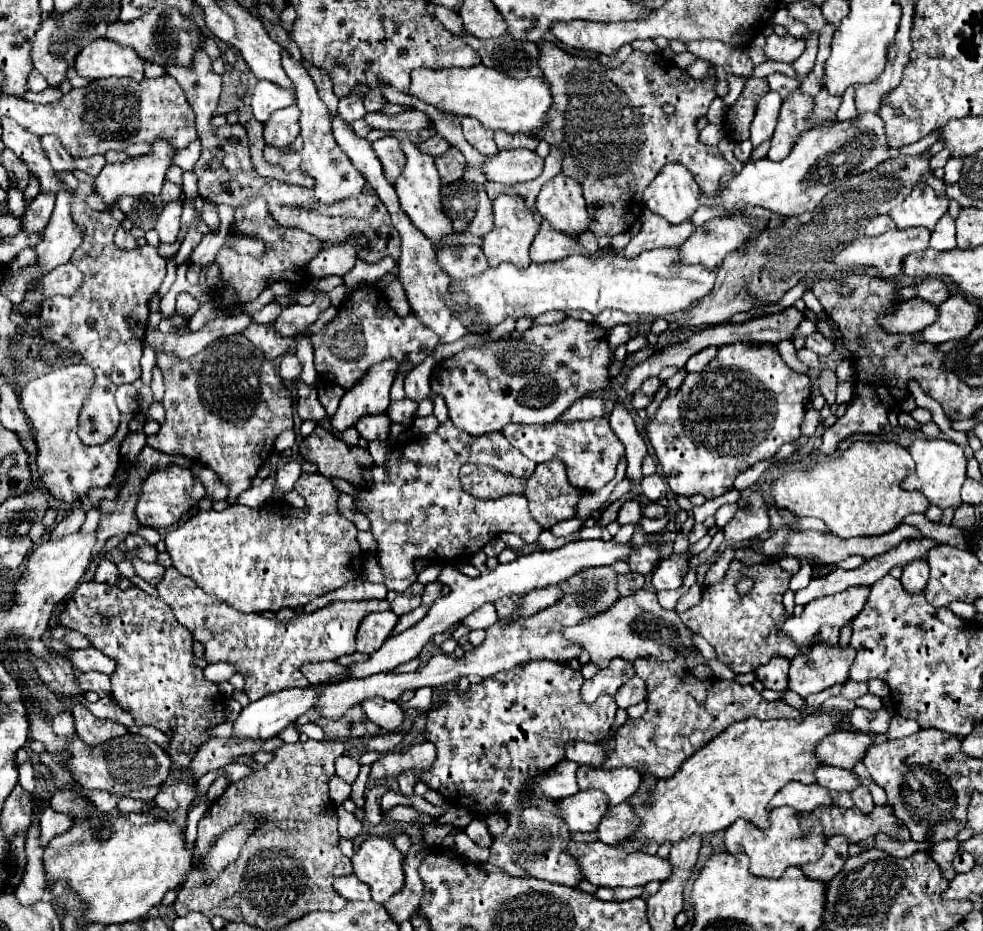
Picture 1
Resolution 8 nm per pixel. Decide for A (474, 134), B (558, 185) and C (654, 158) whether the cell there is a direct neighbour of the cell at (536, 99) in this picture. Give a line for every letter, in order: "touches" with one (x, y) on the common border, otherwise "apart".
A: touches (478, 121)
B: apart
C: touches (550, 106)

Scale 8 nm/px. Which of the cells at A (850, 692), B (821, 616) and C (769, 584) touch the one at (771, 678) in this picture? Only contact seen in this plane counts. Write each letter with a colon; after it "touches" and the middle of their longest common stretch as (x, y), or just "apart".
A: apart
B: apart
C: touches (771, 659)

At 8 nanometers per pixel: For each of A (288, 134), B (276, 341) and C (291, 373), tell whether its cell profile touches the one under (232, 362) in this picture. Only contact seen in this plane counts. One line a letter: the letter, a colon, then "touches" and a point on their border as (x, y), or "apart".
A: apart
B: touches (257, 348)
C: touches (280, 375)

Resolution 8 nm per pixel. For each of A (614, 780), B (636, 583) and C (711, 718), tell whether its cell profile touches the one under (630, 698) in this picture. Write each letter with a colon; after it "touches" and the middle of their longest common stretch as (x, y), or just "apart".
A: apart
B: apart
C: touches (644, 683)

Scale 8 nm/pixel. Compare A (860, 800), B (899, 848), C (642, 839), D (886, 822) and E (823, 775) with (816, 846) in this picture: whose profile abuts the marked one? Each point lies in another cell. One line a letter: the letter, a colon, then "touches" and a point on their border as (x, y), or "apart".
A: apart
B: apart
C: touches (752, 823)
D: touches (811, 828)
E: apart

